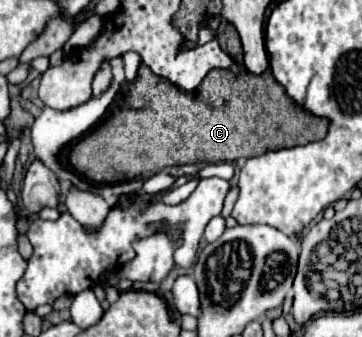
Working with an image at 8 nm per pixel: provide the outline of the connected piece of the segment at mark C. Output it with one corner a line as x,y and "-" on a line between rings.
140,63
136,79
122,83
122,89
114,99
110,115
106,115
104,123
100,123
90,135
70,147
68,163
90,183
116,185
126,181
126,177
148,179
164,167
200,161
238,161
276,149
320,141
328,133
328,123
328,119
308,113
292,99
288,103
286,91
280,83
274,81
268,69
262,75
252,75
248,71
238,71
238,75
234,75
234,71
210,71
196,91
182,91
168,80
154,75
144,63

